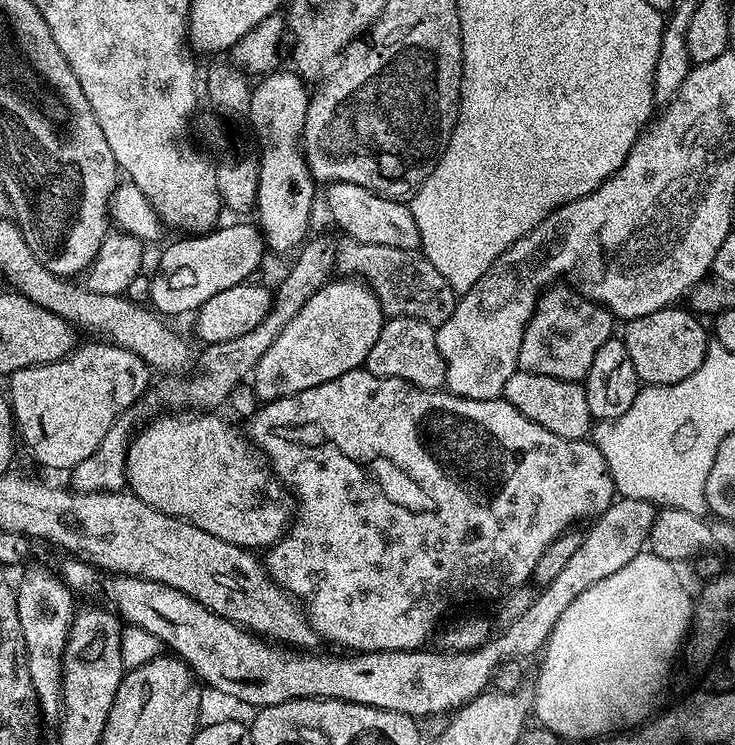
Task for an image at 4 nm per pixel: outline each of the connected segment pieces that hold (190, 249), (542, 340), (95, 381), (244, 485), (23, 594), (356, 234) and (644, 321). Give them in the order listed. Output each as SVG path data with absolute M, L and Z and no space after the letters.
M228 224L217 226L203 234L188 234L184 240L176 240L160 256L156 264L156 273L151 273L148 286L148 300L151 307L161 317L180 316L183 312L195 313L196 309L206 302L206 298L214 298L222 290L230 290L230 286L238 286L249 279L248 276L260 264L264 256L264 240L260 232L252 224Z
M557 282L536 297L536 309L524 328L516 367L530 374L546 374L546 378L583 382L602 342L613 339L612 323L614 317L608 309L587 300L567 283Z
M96 342L77 347L67 356L52 364L39 364L29 368L20 368L7 377L6 395L12 405L12 418L15 431L24 439L32 456L44 468L64 468L70 470L78 466L78 462L86 462L94 450L106 438L110 426L125 415L124 412L136 399L149 391L148 379L154 376L153 369L139 360L132 352L119 348L111 342Z
M176 410L171 414L160 414L157 420L152 420L148 425L145 426L144 429L141 430L140 433L137 431L135 435L131 437L130 443L128 445L128 457L126 458L126 462L124 463L124 474L126 477L127 487L130 489L132 495L138 497L142 502L146 502L150 506L154 506L154 510L158 510L159 512L165 512L166 514L170 514L171 516L176 516L179 520L185 520L187 524L193 524L194 526L198 526L198 530L206 530L206 534L214 534L214 538L222 538L222 542L230 542L234 546L238 546L239 548L247 548L249 550L257 550L256 548L261 548L261 550L267 550L272 547L272 545L277 544L284 535L290 521L294 516L294 500L290 495L289 489L285 488L283 484L280 483L279 480L276 479L275 475L270 471L267 463L258 455L257 449L253 447L251 443L243 435L239 436L238 433L235 432L234 429L231 428L230 425L227 424L226 421L223 420L222 417L216 416L220 414L213 414L208 410Z
M28 568L23 569L24 577L20 584L15 585L16 601L18 602L18 618L22 621L22 638L26 638L26 662L30 670L30 680L36 691L36 702L39 711L52 722L59 721L64 699L62 698L62 662L64 661L64 651L66 650L66 638L70 634L72 618L78 607L74 602L74 593L71 588L64 585L63 579L55 571L48 568Z
M334 182L328 184L324 200L328 203L328 212L332 220L358 242L370 242L382 246L394 246L407 252L415 252L420 247L418 228L414 226L411 207L396 198L380 196L369 188L358 186L354 182Z
M669 306L658 310L653 316L643 316L627 321L628 333L622 336L628 348L630 362L634 362L636 376L642 382L672 384L682 378L690 378L694 370L706 358L710 332L699 324L697 317L687 307Z

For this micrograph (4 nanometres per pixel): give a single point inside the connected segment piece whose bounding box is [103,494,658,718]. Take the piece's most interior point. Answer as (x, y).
(239, 664)

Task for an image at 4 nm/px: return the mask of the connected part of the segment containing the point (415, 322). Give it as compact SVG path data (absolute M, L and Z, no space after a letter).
M394 316L385 319L378 342L370 346L366 368L375 376L402 378L419 388L439 389L444 384L444 359L438 350L436 328L418 318Z

